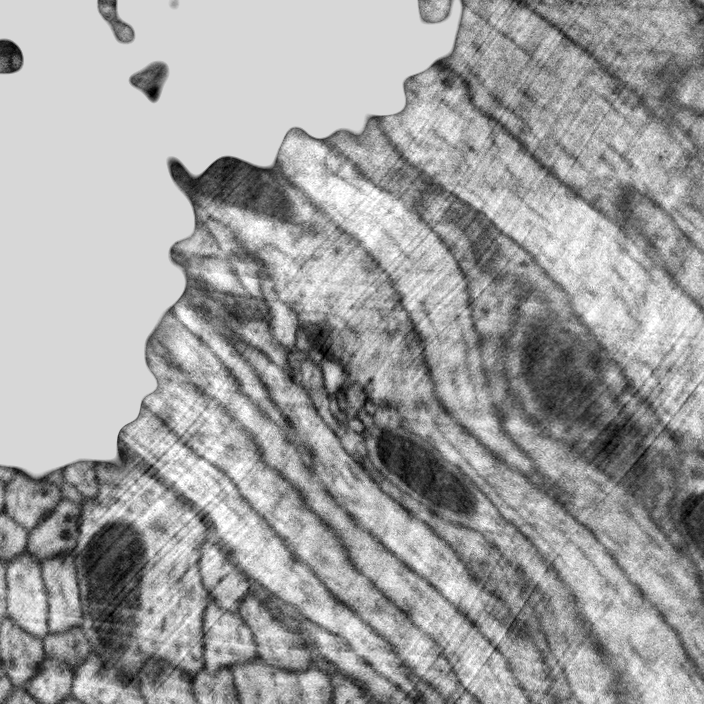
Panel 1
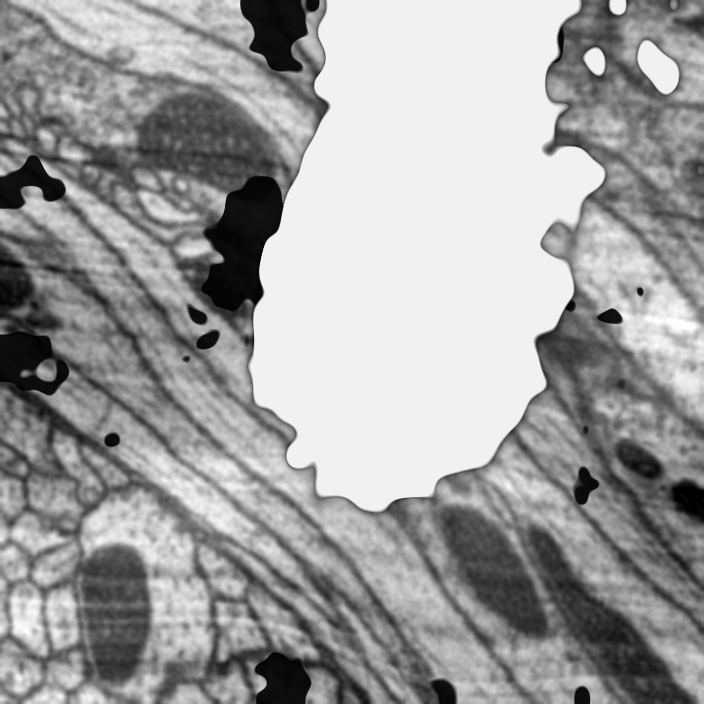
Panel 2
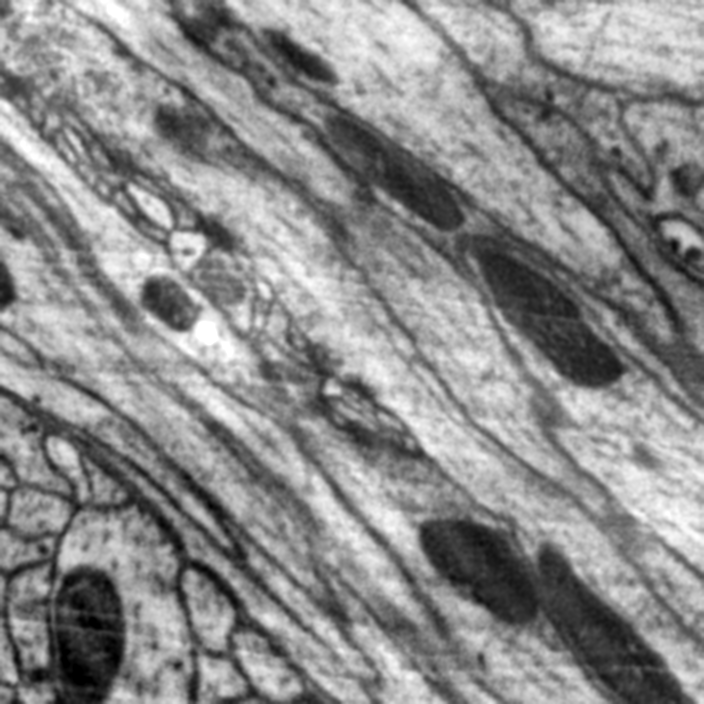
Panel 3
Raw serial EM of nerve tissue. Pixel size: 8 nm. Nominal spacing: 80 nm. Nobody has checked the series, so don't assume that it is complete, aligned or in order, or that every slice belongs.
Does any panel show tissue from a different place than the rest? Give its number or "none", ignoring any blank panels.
none

